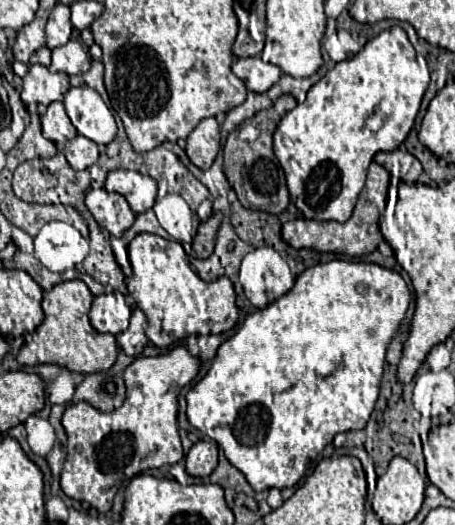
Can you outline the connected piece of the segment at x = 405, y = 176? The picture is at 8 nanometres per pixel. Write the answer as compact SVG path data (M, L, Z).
M396 149L392 152L378 152L374 156L374 161L382 165L389 171L391 176L400 179L407 184L415 184L417 178L423 172L423 166L415 156L411 156L408 151Z

